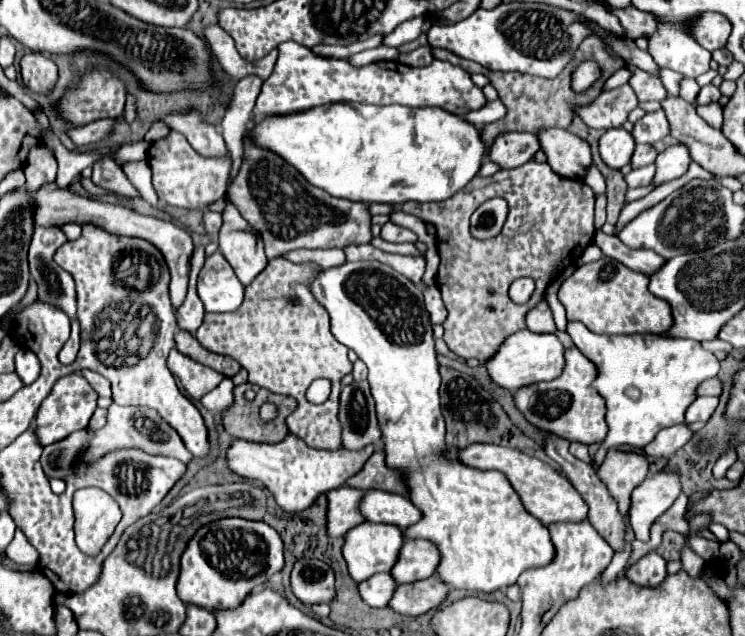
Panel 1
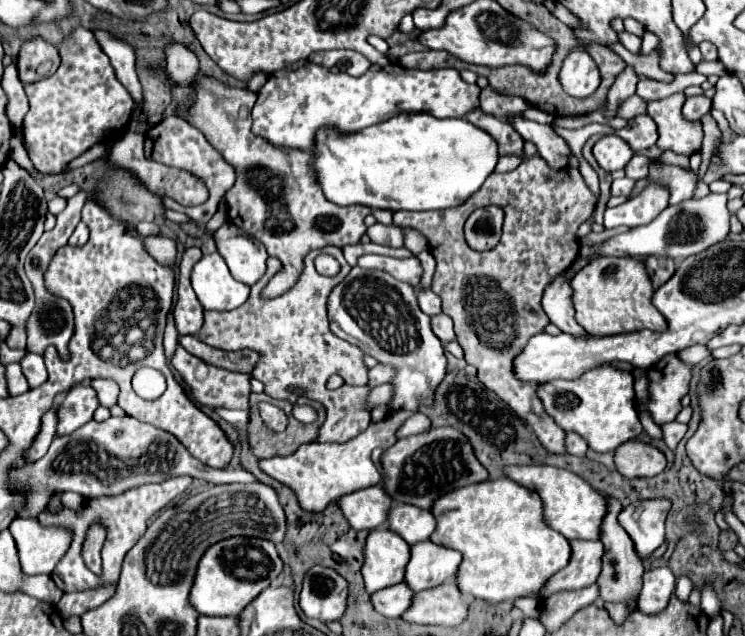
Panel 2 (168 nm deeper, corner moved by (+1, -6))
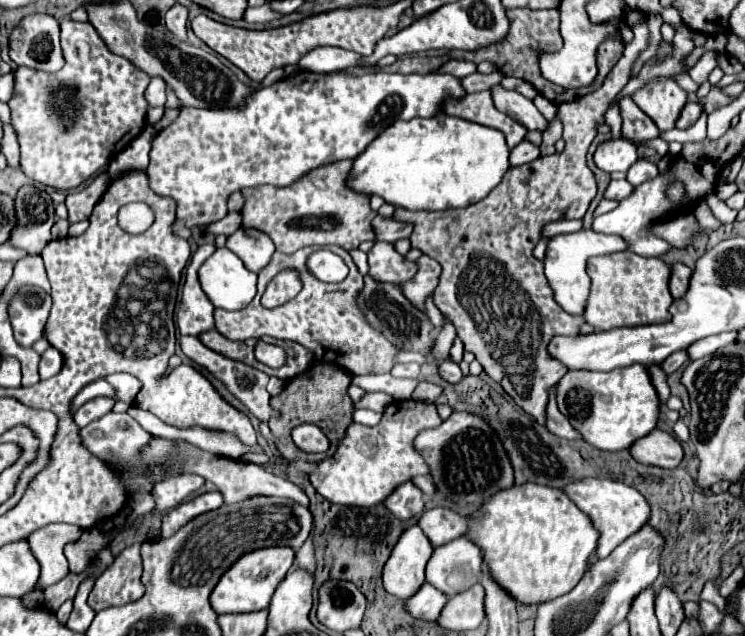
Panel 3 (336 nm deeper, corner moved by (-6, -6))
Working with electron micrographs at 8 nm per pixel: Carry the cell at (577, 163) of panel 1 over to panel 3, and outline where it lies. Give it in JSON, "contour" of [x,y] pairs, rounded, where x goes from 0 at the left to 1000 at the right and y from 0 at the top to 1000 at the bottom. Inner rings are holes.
{"contour":[[[663,135],[660,138],[660,154],[663,154],[663,164],[668,167],[671,176],[687,182],[695,195],[706,198],[709,204],[725,204],[725,208],[736,204],[733,186],[722,176],[717,160],[711,160],[701,148],[677,142],[674,135]]]}

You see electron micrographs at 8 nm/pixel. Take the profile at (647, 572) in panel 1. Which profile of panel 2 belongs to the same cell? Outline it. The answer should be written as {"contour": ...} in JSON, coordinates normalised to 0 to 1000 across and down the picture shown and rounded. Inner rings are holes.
{"contour":[[[874,893],[863,906],[863,934],[858,937],[858,959],[863,965],[885,965],[906,928],[906,906],[895,893]]]}

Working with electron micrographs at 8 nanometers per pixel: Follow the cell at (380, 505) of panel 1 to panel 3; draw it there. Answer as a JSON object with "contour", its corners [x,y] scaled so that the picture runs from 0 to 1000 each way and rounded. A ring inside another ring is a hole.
{"contour":[[[580,799],[564,808],[561,827],[585,862],[617,846],[626,836],[626,814],[599,799]]]}

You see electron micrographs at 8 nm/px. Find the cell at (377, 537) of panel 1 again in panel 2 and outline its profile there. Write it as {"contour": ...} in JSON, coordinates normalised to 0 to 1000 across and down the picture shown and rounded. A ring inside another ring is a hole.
{"contour":[[[503,830],[493,843],[487,909],[495,934],[530,921],[544,912],[544,890],[552,877],[552,858],[522,830]]]}

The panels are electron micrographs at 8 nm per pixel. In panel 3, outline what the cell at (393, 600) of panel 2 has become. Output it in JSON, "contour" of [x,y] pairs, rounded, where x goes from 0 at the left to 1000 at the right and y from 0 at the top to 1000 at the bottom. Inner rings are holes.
{"contour":[[[566,918],[566,928],[556,934],[556,940],[545,943],[545,965],[561,975],[585,975],[588,962],[596,956],[601,937],[588,931],[577,918]]]}

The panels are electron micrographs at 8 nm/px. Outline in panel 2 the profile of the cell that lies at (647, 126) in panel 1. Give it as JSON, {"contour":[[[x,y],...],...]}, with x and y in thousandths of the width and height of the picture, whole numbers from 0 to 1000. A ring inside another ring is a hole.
{"contour":[[[868,179],[847,186],[842,192],[842,198],[834,201],[834,204],[826,204],[826,211],[834,214],[847,230],[850,239],[860,239],[860,236],[874,233],[885,217],[882,214],[882,198]]]}

